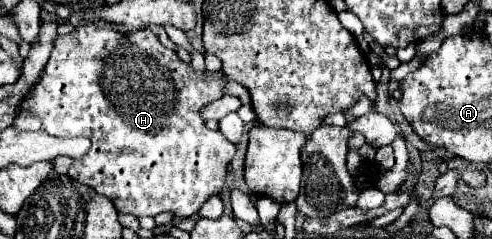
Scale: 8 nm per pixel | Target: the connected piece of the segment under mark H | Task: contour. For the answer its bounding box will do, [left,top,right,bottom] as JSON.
[22,21,236,219]

